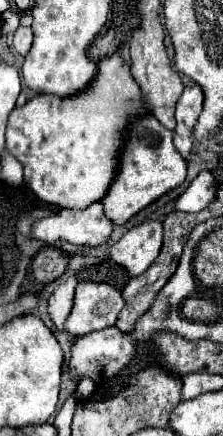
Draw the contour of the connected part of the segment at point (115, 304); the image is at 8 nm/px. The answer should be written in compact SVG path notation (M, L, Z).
M80 282L76 286L74 306L64 322L64 328L72 336L82 336L114 326L122 308L124 298L114 286L104 282Z

